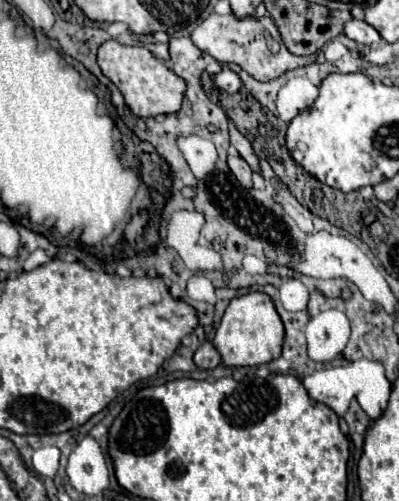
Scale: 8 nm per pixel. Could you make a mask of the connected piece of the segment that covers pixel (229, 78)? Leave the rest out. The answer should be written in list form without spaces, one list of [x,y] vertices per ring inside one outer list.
[[[228,67],[222,69],[214,79],[216,79],[216,85],[218,85],[222,91],[226,91],[226,93],[236,93],[236,91],[240,91],[240,87],[242,87],[240,77],[238,77],[234,71],[230,71]]]

